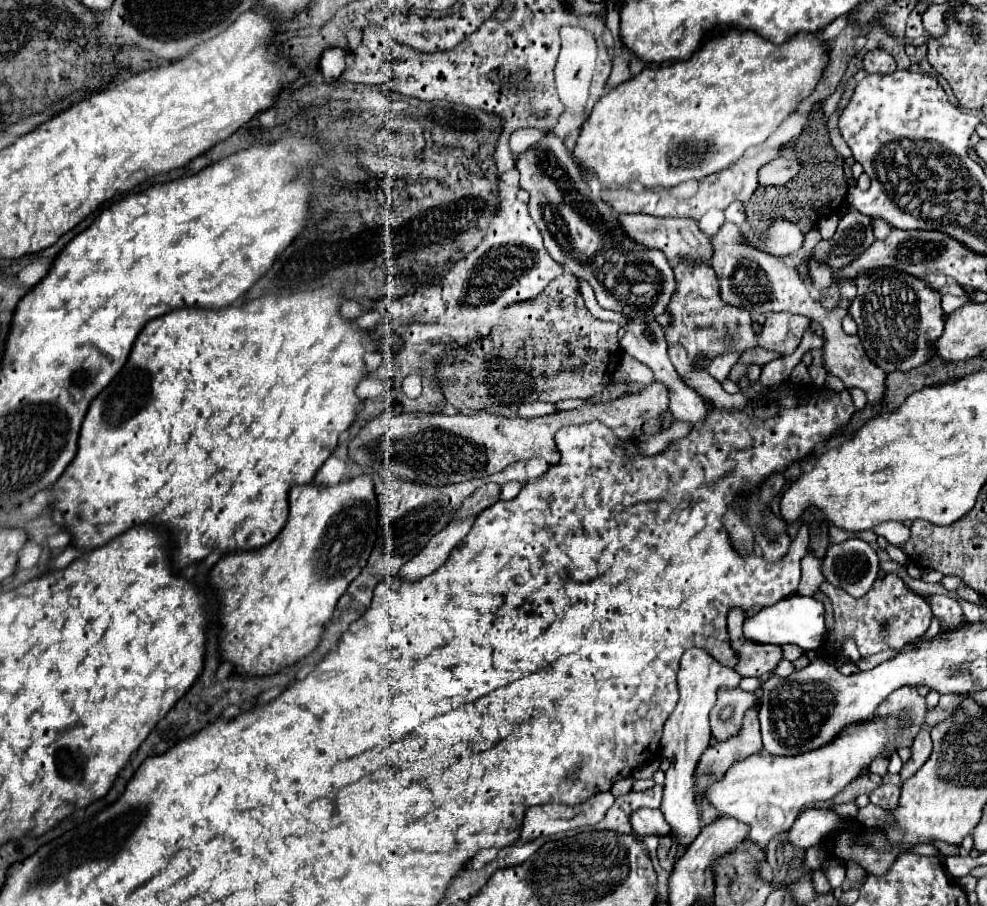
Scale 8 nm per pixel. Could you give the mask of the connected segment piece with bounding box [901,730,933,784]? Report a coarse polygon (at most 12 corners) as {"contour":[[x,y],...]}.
{"contour":[[929,730],[917,734],[911,760],[901,770],[901,784],[927,762],[933,742]]}

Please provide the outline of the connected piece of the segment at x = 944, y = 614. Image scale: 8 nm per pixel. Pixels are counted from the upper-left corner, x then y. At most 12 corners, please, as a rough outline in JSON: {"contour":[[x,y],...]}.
{"contour":[[931,596],[929,604],[941,628],[965,622],[961,606],[949,596]]}

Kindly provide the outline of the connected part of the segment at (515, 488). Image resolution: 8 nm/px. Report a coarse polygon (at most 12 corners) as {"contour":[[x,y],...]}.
{"contour":[[507,482],[501,486],[499,500],[513,500],[523,484]]}

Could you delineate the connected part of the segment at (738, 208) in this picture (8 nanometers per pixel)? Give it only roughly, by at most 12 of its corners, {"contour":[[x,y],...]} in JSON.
{"contour":[[741,202],[729,204],[725,220],[743,226],[745,210]]}

